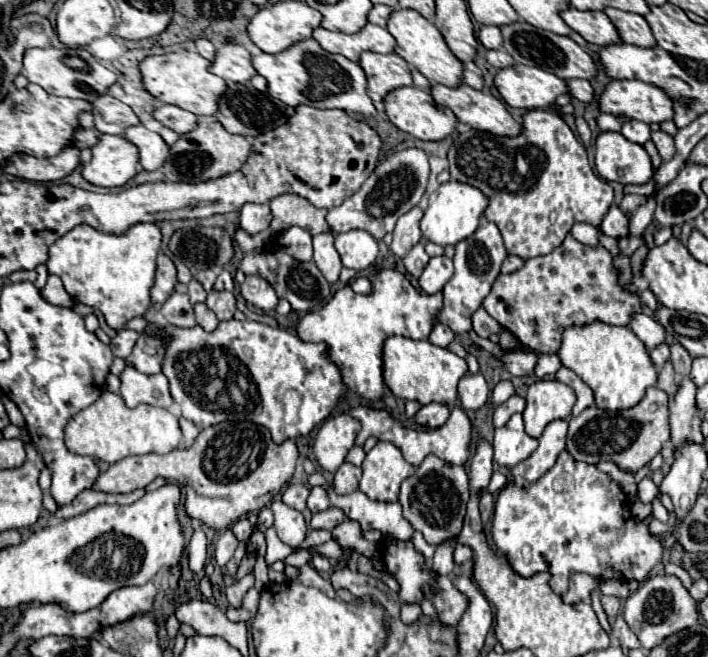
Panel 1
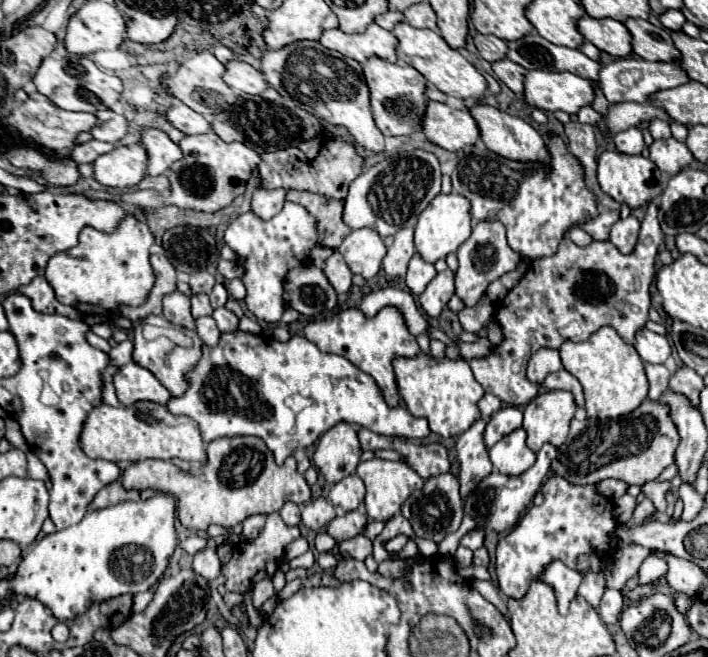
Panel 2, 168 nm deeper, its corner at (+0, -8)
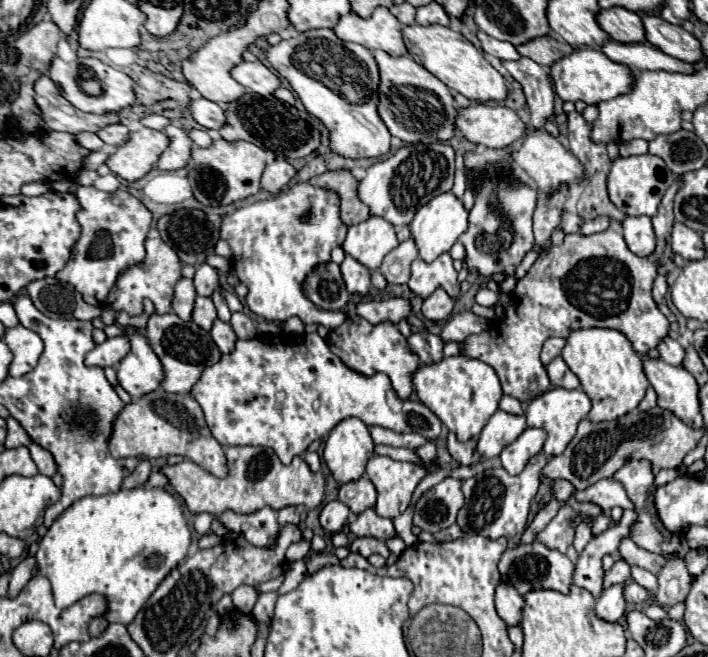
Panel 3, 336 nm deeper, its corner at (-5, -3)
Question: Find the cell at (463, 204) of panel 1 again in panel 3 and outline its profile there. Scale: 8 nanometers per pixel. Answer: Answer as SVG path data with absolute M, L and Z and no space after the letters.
M452 192L440 194L416 212L416 216L410 224L410 230L412 230L412 238L416 240L420 258L424 262L432 262L440 254L448 252L454 246L454 242L460 238L460 234L464 234L468 230L468 210L464 208L462 200L456 198Z

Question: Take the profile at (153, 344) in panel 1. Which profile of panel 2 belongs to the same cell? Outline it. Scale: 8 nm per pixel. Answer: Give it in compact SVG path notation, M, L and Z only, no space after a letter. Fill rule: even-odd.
M147 315L145 319L135 323L135 349L133 349L133 361L143 365L145 369L149 369L171 393L171 397L181 397L187 391L187 373L191 373L191 369L195 369L199 357L201 357L201 347L203 341L199 339L197 331L191 329L183 329L179 325L171 325L167 319L163 319L161 315ZM145 327L155 327L157 329L157 337L147 339L143 335Z

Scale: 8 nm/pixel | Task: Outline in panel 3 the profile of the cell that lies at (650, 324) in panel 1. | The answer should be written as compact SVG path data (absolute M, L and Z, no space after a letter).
M662 338L660 344L658 344L658 352L660 352L660 358L670 364L670 366L680 366L682 364L682 358L684 358L684 348L672 340L672 338Z

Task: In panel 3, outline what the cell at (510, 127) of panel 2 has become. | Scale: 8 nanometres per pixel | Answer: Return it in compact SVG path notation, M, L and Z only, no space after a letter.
M530 130L524 136L520 148L512 150L512 164L516 168L524 168L524 172L534 182L534 186L544 194L550 194L562 182L572 184L576 178L582 178L582 174L584 174L582 164L568 150L564 150L564 146L558 142L556 136L548 134L546 130Z

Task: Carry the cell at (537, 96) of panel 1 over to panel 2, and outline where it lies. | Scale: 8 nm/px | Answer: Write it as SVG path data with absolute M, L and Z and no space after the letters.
M527 71L525 75L525 101L543 111L565 111L577 113L581 107L591 105L595 99L595 81L587 81L585 77L573 73L551 73L551 71Z

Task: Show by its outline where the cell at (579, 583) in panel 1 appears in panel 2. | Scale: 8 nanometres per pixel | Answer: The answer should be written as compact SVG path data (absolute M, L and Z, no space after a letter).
M551 561L551 565L547 565L547 569L543 571L541 581L553 587L557 603L559 603L559 613L567 615L569 603L577 595L581 579L583 579L581 573L577 573L575 569L569 569L561 561Z

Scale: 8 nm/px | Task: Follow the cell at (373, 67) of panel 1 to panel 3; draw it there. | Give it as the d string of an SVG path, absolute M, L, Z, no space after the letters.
M374 50L374 58L380 68L380 86L378 86L378 114L392 136L404 142L422 142L422 140L450 140L454 136L454 98L450 88L432 76L426 68L414 62L412 56L394 58L384 50Z

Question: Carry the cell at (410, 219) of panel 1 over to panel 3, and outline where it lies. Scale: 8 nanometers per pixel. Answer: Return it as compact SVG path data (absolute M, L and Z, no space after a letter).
M408 238L384 256L380 272L390 284L406 284L410 278L410 264L414 258L418 258L418 248L414 240Z

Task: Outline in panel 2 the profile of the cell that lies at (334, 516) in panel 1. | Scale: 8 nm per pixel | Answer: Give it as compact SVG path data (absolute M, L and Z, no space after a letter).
M355 509L355 511L349 511L341 517L335 517L329 525L327 525L327 533L337 541L345 541L345 539L351 539L351 537L357 537L363 533L367 525L367 515L361 511L361 509Z

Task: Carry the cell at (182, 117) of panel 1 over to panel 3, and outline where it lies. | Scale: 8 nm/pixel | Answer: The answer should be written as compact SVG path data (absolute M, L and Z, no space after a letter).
M204 98L190 102L190 114L202 128L208 128L208 130L218 130L224 124L222 108L210 100L204 100Z

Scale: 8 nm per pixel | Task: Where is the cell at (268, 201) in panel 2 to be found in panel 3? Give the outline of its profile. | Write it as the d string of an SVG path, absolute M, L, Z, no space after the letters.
M274 160L266 166L264 174L262 174L262 190L270 192L270 194L278 194L284 190L284 186L288 186L294 178L296 170L286 162L286 160Z

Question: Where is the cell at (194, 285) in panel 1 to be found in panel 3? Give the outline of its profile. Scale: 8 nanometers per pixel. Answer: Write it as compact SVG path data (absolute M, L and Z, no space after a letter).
M198 296L196 298L196 304L194 304L194 312L192 312L192 322L198 324L204 330L210 330L212 320L216 320L214 302L210 298L200 298Z

